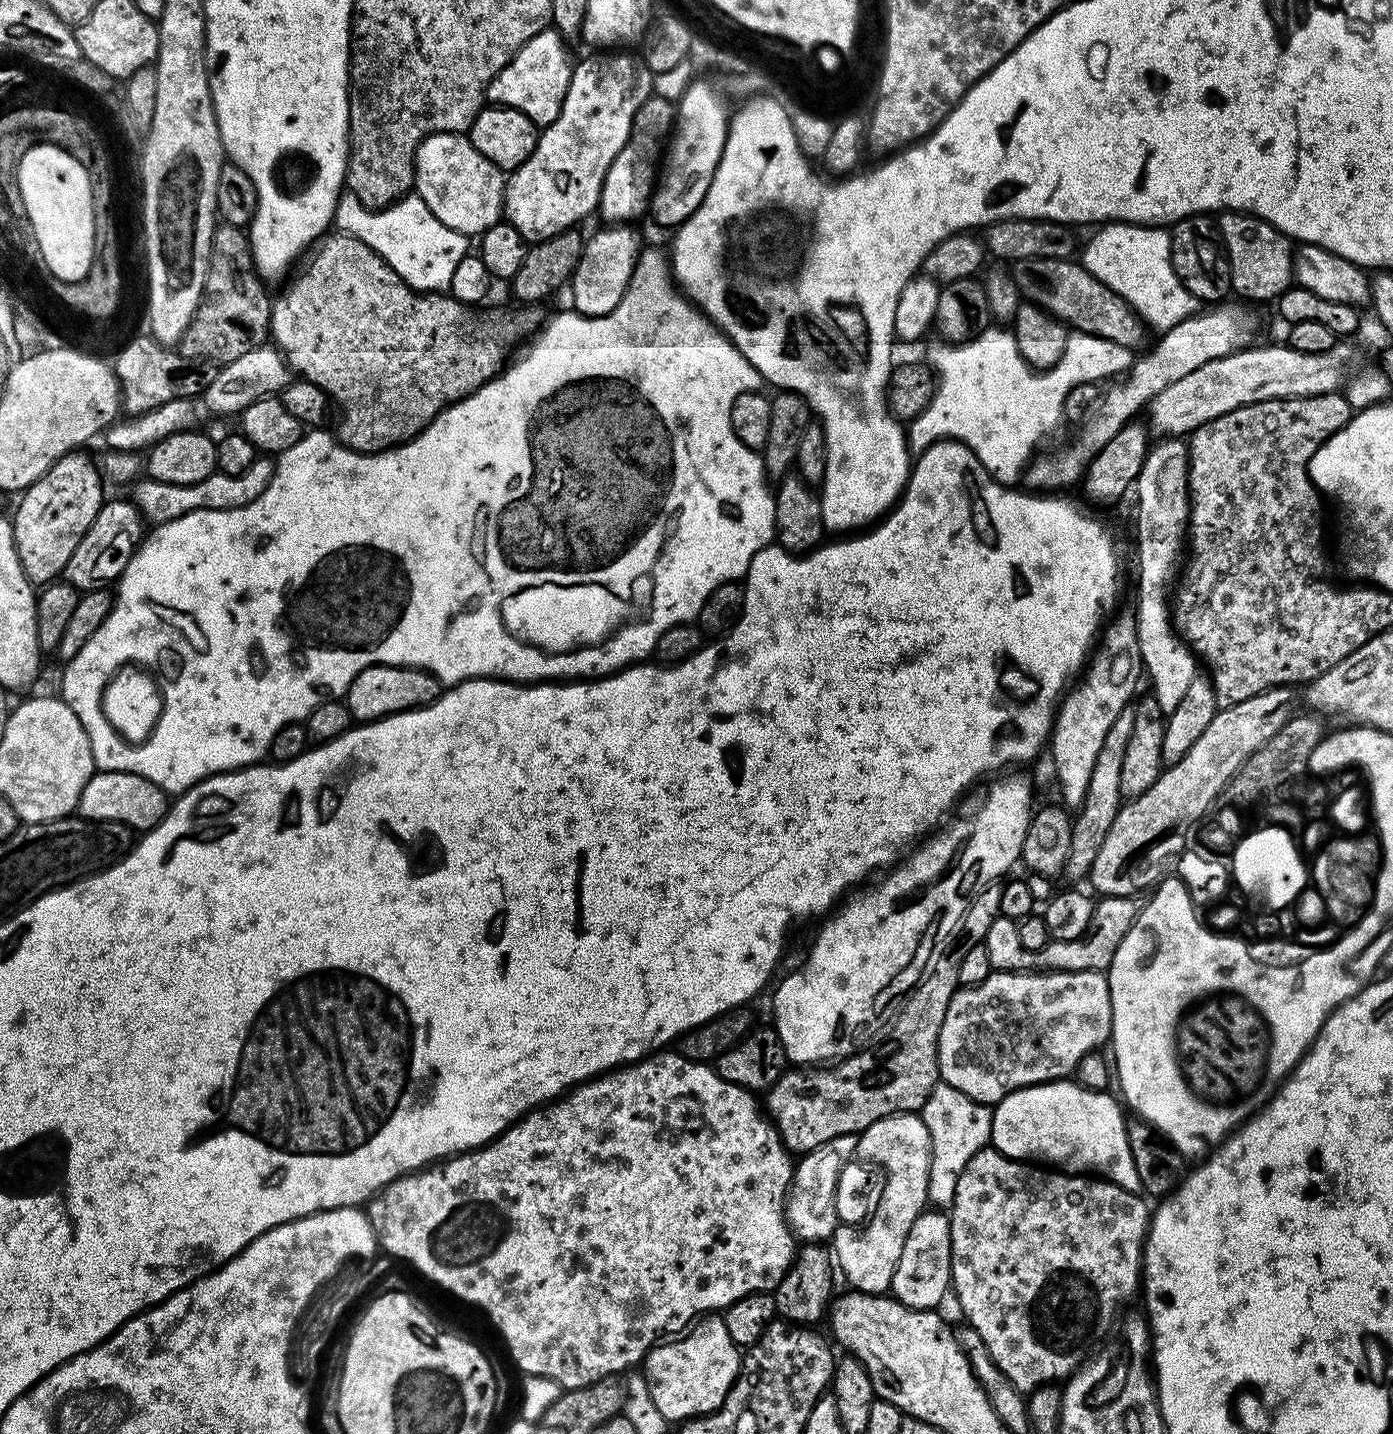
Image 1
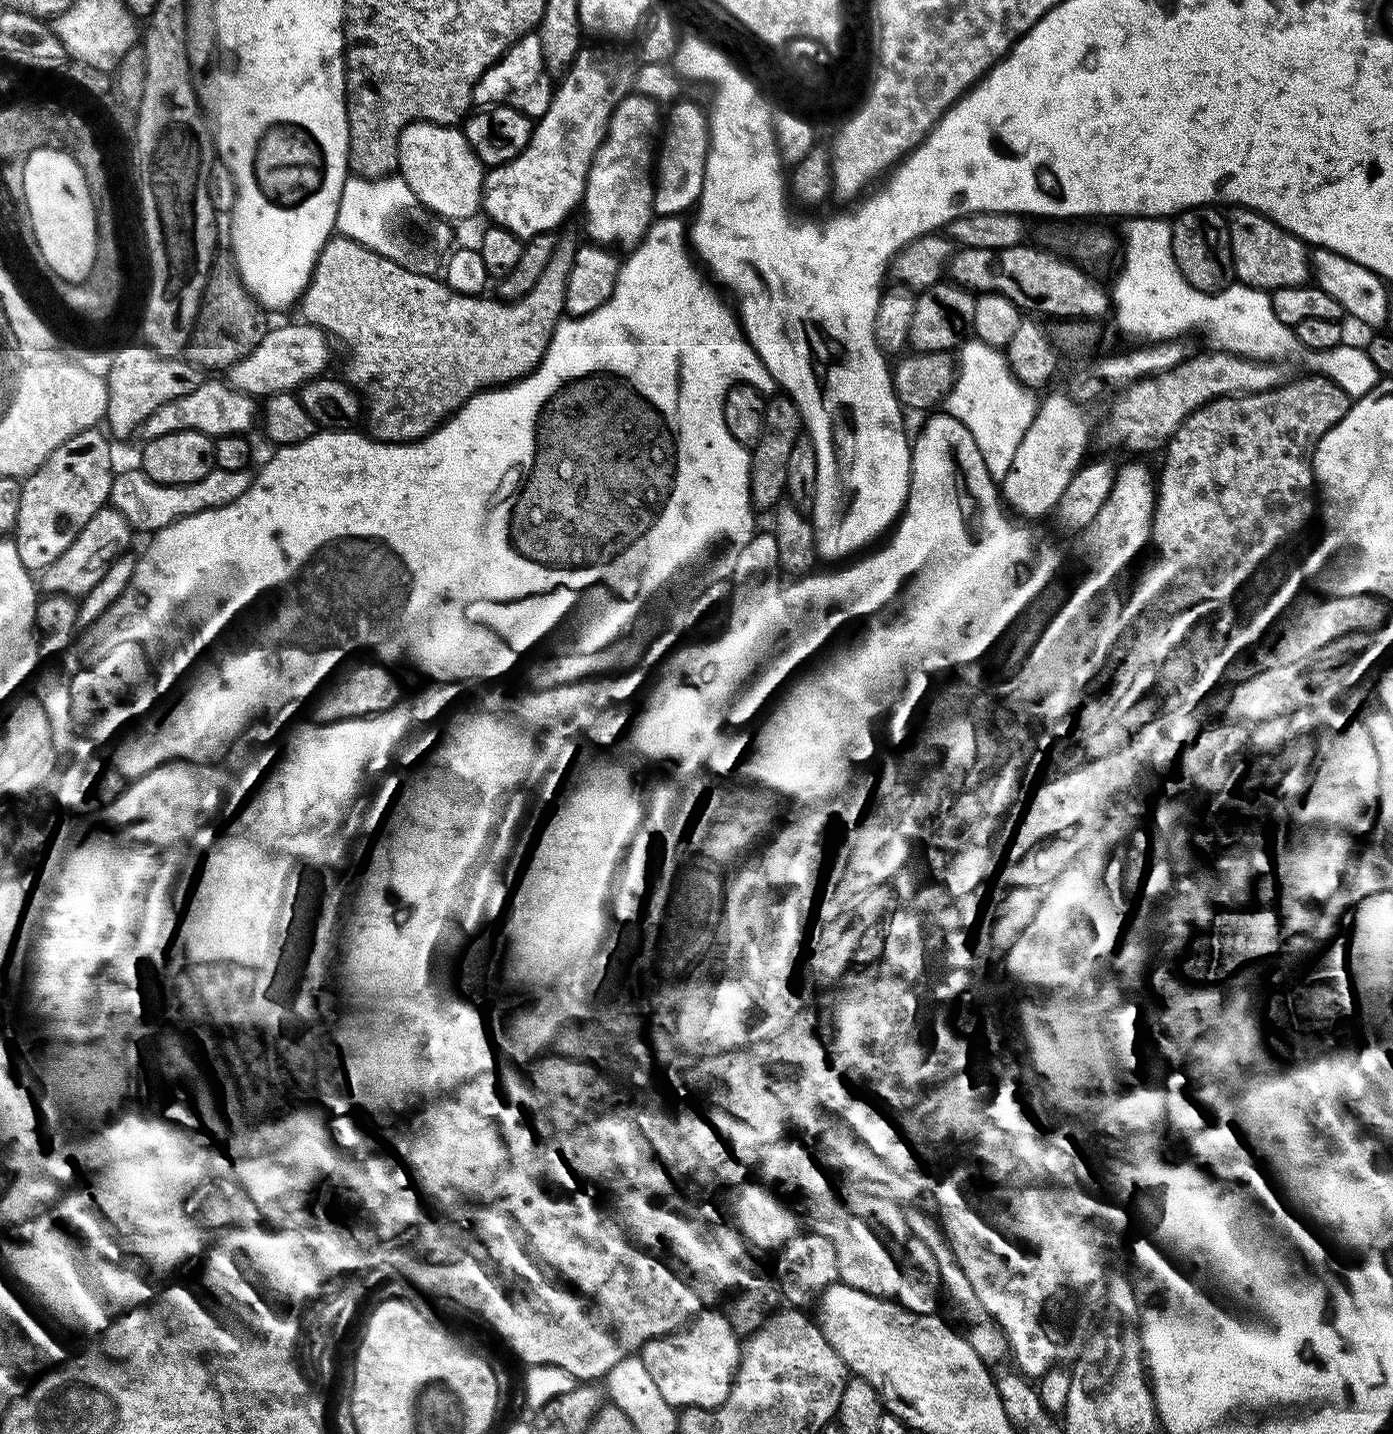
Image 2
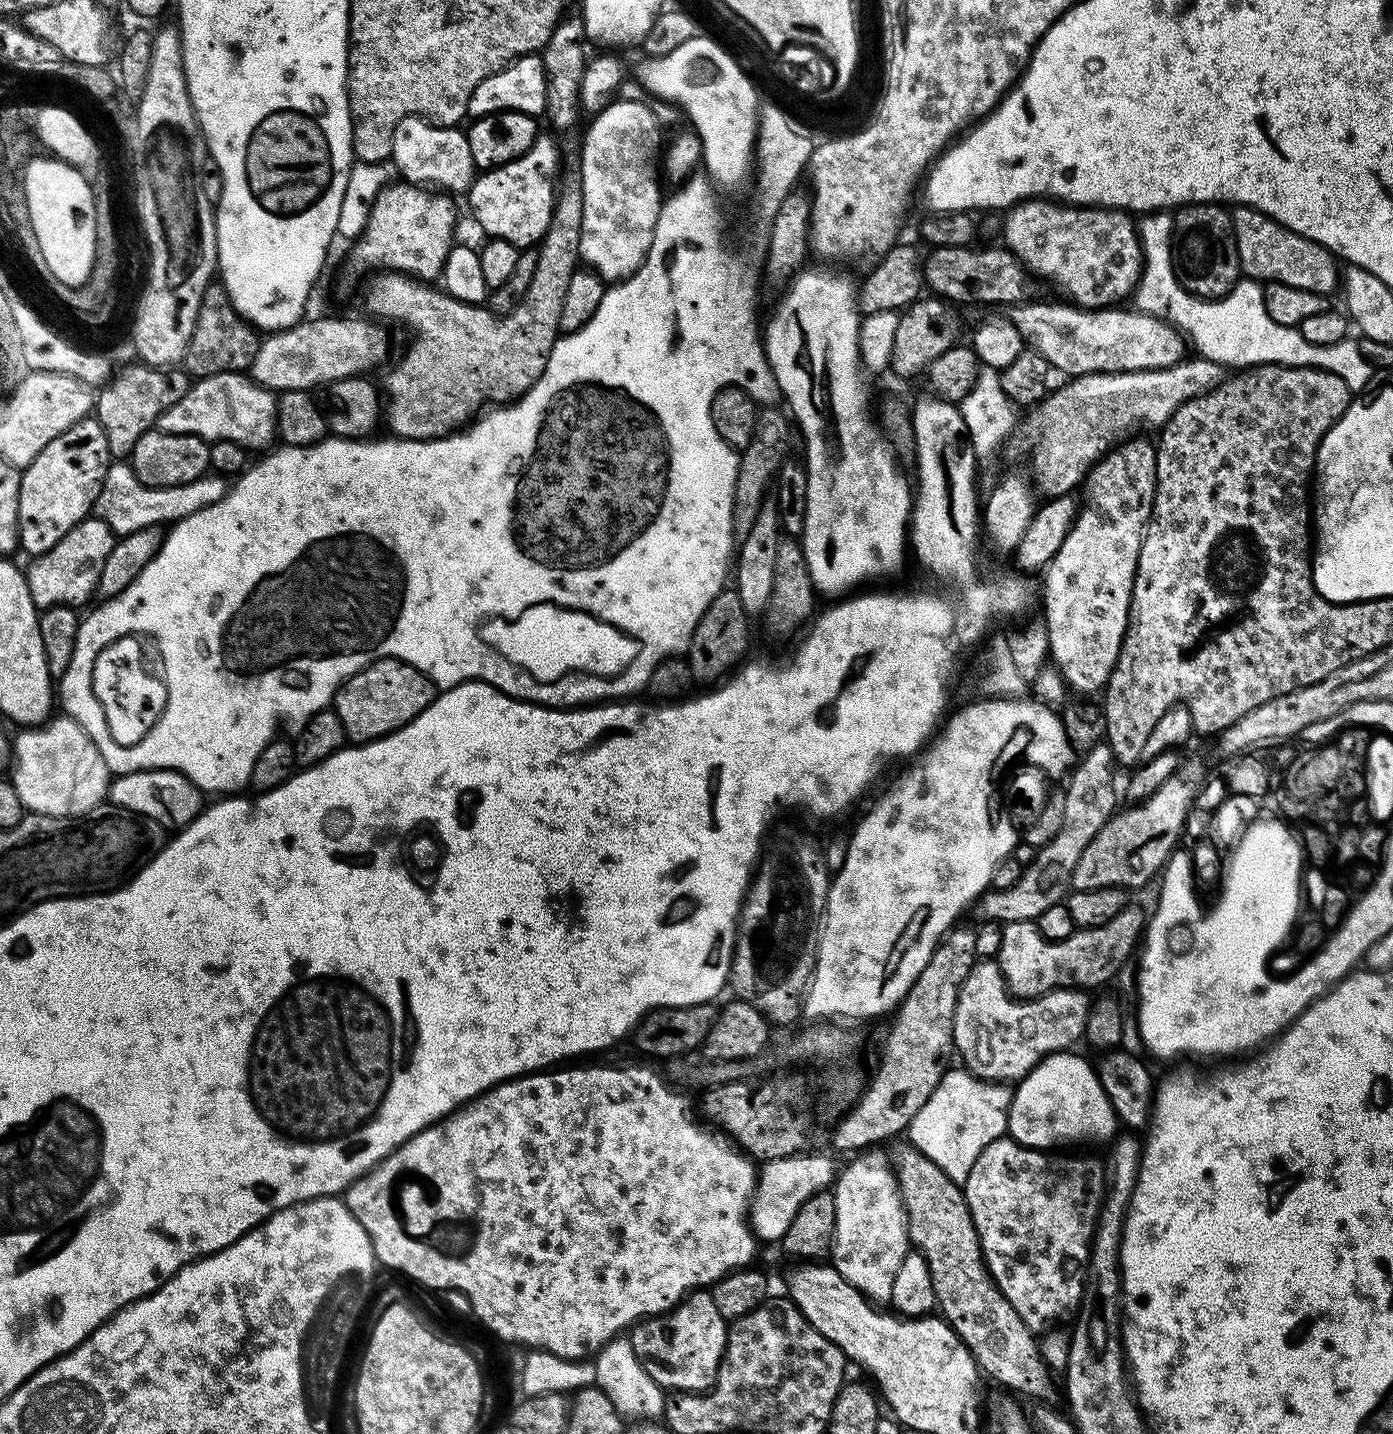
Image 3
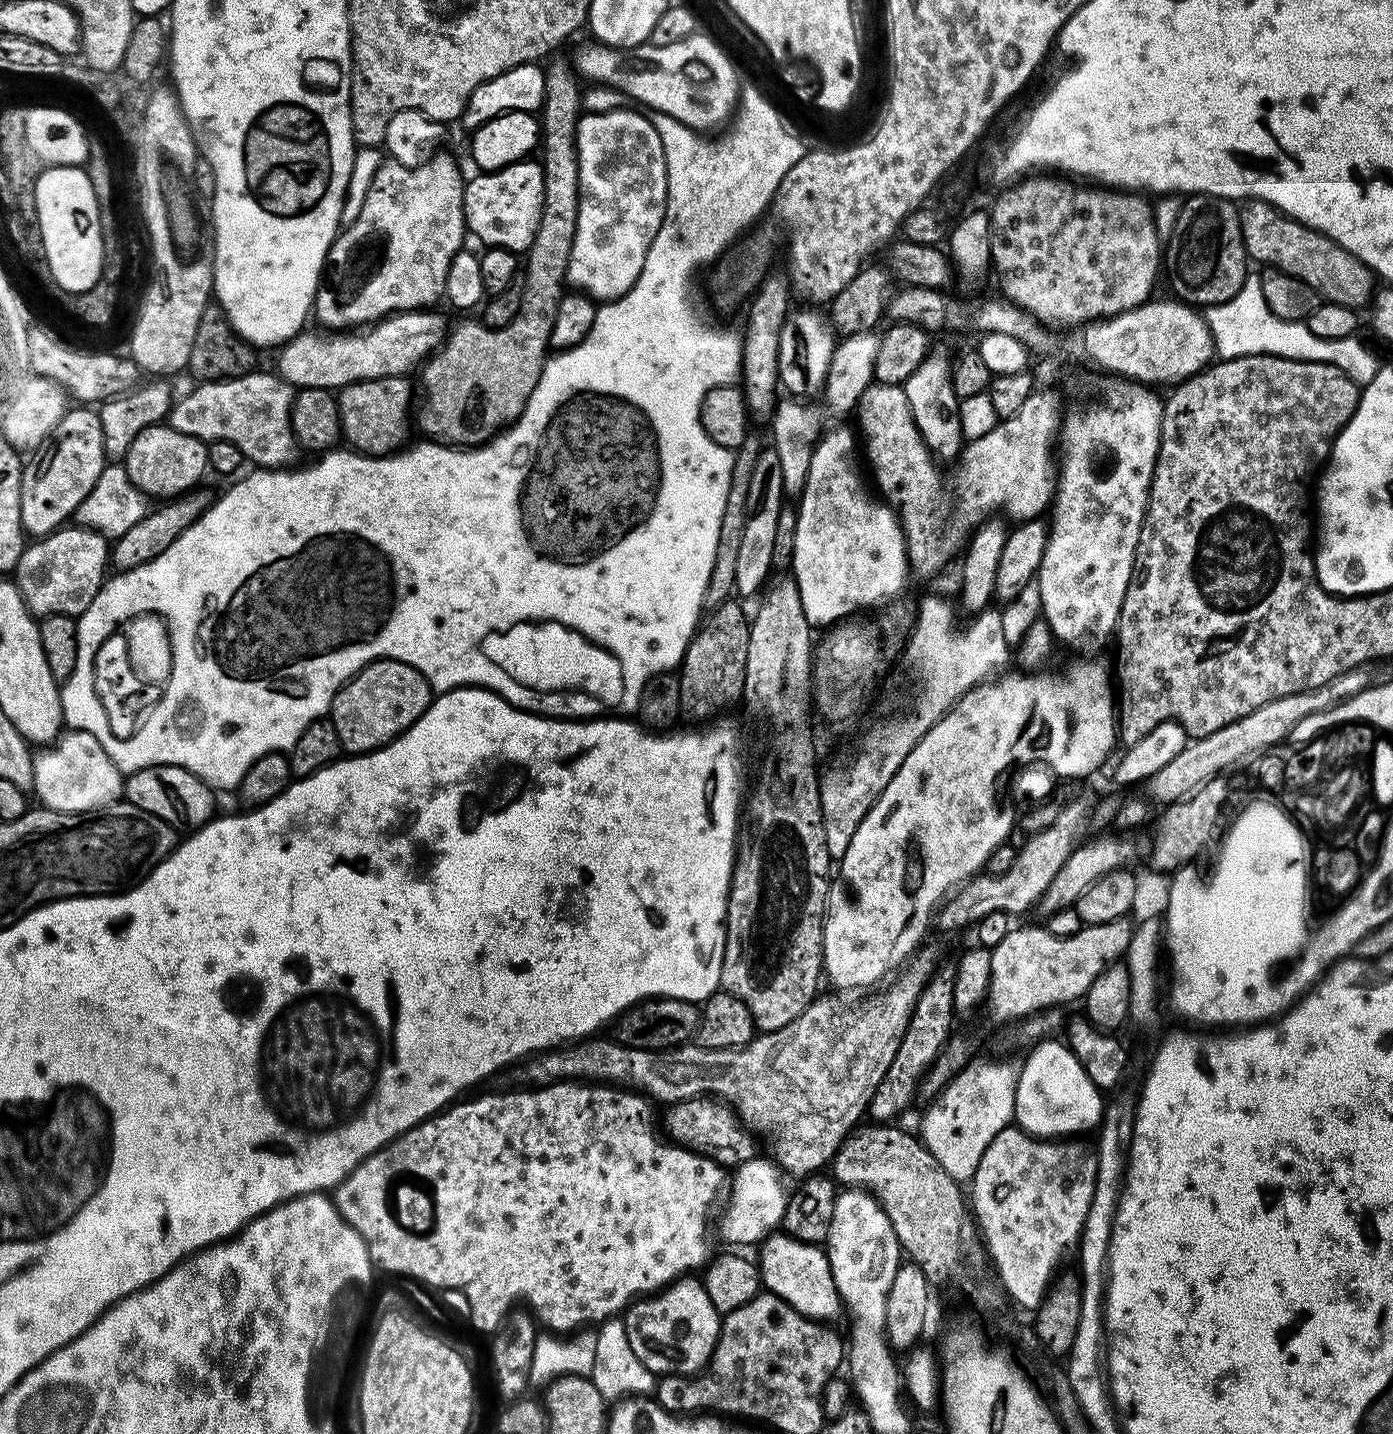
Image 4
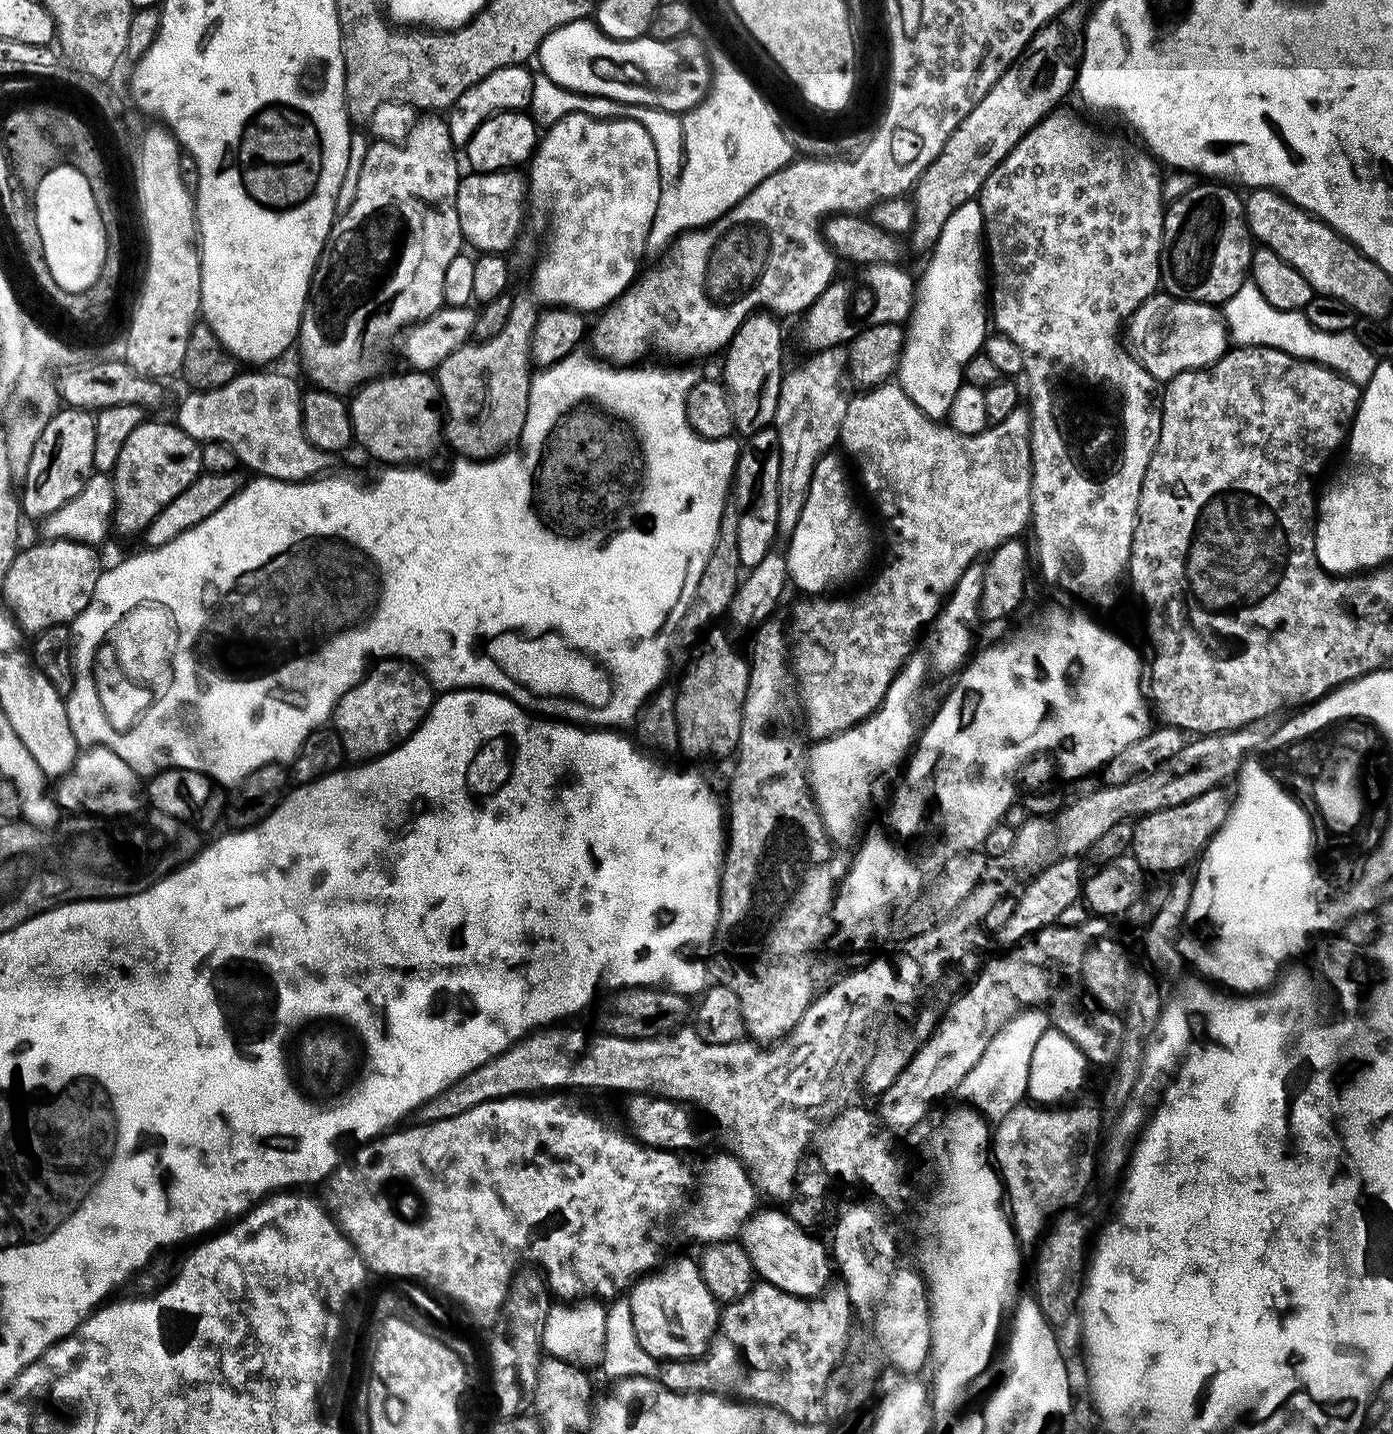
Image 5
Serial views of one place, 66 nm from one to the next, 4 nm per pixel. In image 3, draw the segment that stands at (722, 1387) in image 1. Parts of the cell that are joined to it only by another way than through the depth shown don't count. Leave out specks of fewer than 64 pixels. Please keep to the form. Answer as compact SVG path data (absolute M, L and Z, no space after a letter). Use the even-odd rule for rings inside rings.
M697 1290L663 1316L637 1323L630 1332L630 1345L650 1378L662 1389L673 1393L703 1394L716 1383L716 1372L728 1349L729 1327L729 1321L718 1314L711 1291Z

